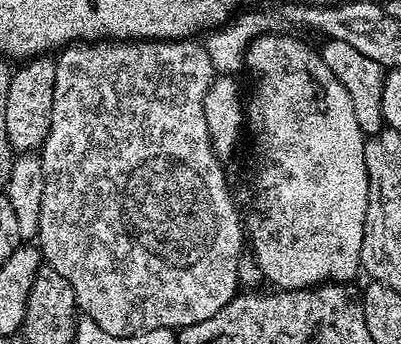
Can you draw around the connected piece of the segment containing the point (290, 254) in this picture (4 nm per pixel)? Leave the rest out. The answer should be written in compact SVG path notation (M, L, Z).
M263 34L255 38L246 51L245 66L247 74L253 80L253 90L247 93L247 129L253 132L253 178L249 181L249 206L243 209L243 229L247 241L253 244L252 260L261 269L262 278L270 281L270 286L283 289L311 289L314 285L326 283L349 283L361 269L361 248L363 247L363 231L367 219L367 199L369 198L369 176L365 162L365 142L367 135L359 127L355 119L355 107L351 107L351 95L347 95L347 87L331 75L327 63L323 63L320 52L316 48L304 45L297 37Z

